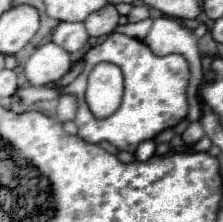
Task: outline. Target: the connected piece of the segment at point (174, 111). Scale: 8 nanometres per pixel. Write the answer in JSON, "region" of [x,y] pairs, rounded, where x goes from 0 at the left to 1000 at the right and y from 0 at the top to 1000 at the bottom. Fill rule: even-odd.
{"region":[[[507,140],[453,203],[426,203],[408,212],[372,257],[363,275],[381,284],[372,293],[372,320],[363,338],[309,374],[309,383],[283,383],[283,392],[256,392],[247,374],[211,374],[202,392],[211,401],[265,401],[283,428],[327,428],[345,446],[345,527],[336,527],[336,554],[354,572],[354,617],[390,626],[399,644],[444,644],[444,635],[489,635],[498,653],[516,653],[525,671],[543,680],[578,680],[578,689],[605,689],[614,653],[641,644],[641,635],[668,635],[668,626],[695,626],[695,608],[713,608],[722,590],[740,581],[767,581],[785,572],[803,545],[821,545],[839,527],[839,500],[848,500],[848,473],[839,473],[839,383],[848,383],[848,293],[830,275],[821,248],[749,248],[749,257],[704,257],[677,239],[677,221],[623,185],[623,176],[596,176],[596,167],[570,167],[534,140]],[[435,284],[516,284],[543,302],[552,320],[552,347],[561,347],[561,419],[552,419],[552,455],[543,455],[543,482],[480,536],[426,536],[381,464],[381,392],[390,392],[390,347],[408,329],[408,311],[435,293]]]}

